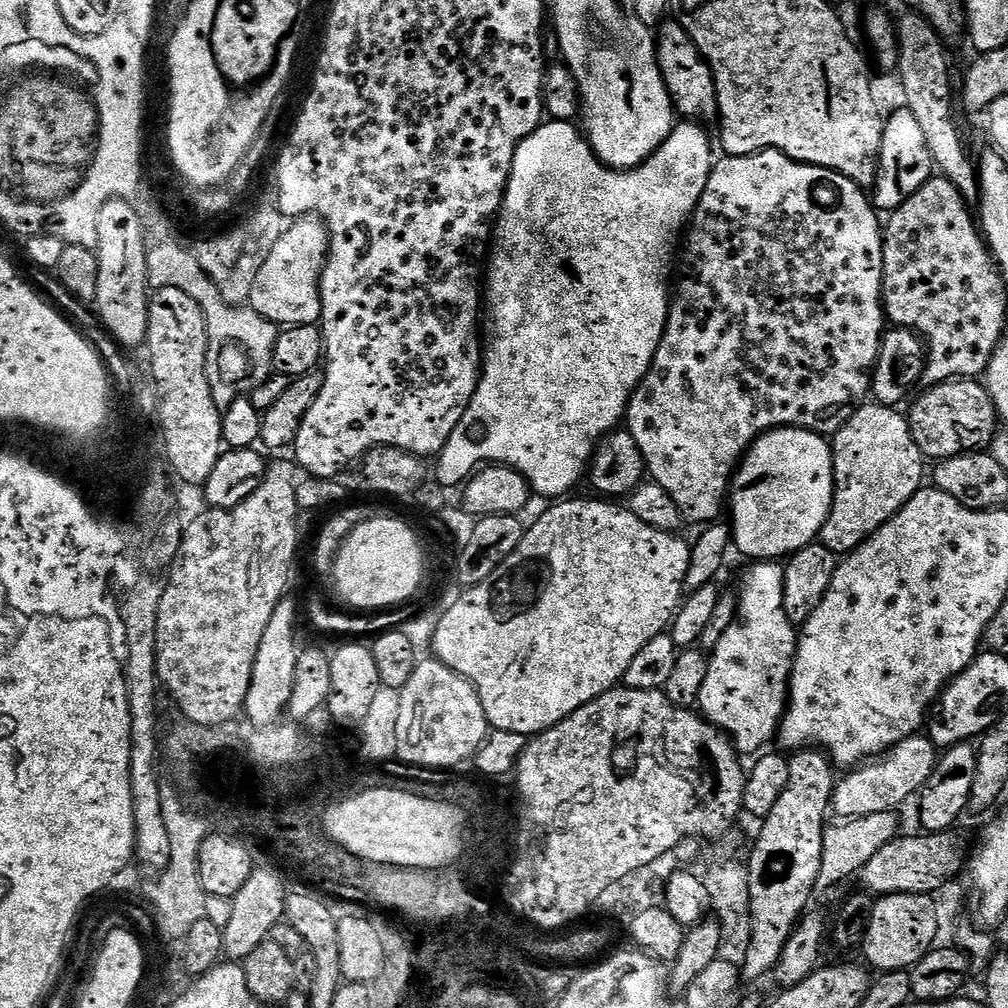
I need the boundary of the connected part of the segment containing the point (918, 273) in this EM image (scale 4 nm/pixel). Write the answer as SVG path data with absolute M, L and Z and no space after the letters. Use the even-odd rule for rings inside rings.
M943 174L933 175L932 179L926 181L910 199L896 209L887 217L883 225L884 233L884 315L897 328L910 328L917 336L921 337L926 345L926 363L924 365L923 383L928 386L945 384L948 380L959 380L961 378L980 378L988 371L988 364L992 360L992 355L996 353L996 347L999 346L1002 339L1000 331L1004 328L1004 320L1000 317L1000 304L996 300L959 300L956 296L964 296L968 292L967 276L976 276L980 268L972 264L972 224L974 228L974 216L970 213L970 205L964 200L963 195L952 185Z

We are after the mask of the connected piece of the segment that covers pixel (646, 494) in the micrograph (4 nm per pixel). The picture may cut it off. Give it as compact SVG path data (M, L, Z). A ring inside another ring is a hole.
M613 430L596 445L596 452L590 465L590 480L591 476L592 484L600 491L597 493L601 497L620 498L616 496L628 496L633 491L632 497L626 501L626 507L634 514L634 518L642 518L642 522L658 530L674 533L681 531L680 524L685 523L685 518L678 510L678 506L674 506L674 498L670 498L670 494L666 494L666 490L662 490L662 486L655 482L640 484L646 480L642 450L638 450L638 442L634 442L634 438L627 430ZM636 484L640 485L636 488Z

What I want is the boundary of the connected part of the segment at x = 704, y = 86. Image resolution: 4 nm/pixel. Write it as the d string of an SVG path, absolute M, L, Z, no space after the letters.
M661 23L658 28L658 59L660 62L660 73L664 79L664 85L672 96L675 111L680 112L681 117L692 122L715 121L718 116L716 106L716 80L712 76L712 68L704 55L696 48L696 43L684 29L683 23L668 24Z

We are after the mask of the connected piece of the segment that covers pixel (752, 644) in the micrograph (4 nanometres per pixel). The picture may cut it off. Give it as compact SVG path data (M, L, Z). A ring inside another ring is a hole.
M752 562L747 566L749 568L744 572L744 581L740 584L740 592L738 591L736 621L728 627L726 634L722 634L718 646L711 649L708 661L708 673L706 674L705 682L702 683L698 708L705 720L709 720L715 728L719 728L732 741L737 753L745 754L744 752L752 752L751 754L760 754L771 745L768 744L771 740L773 743L777 739L780 730L780 721L784 719L784 709L788 707L788 682L792 678L792 667L796 661L798 628L797 625L790 622L790 618L786 618L786 606L784 605L784 564L780 562Z

